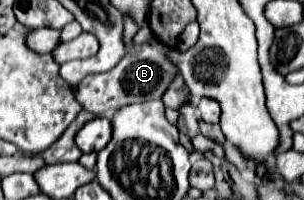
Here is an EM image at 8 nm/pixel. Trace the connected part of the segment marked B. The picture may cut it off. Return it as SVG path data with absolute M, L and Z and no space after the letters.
M152 35L146 43L134 45L114 69L100 75L88 75L86 79L82 79L80 85L76 87L78 103L90 113L94 115L98 113L98 117L100 115L108 117L126 105L142 103L150 99L162 99L162 93L166 93L170 81L174 81L174 77L178 75L178 67L168 59L168 53L170 47L162 45L162 41L158 41Z

